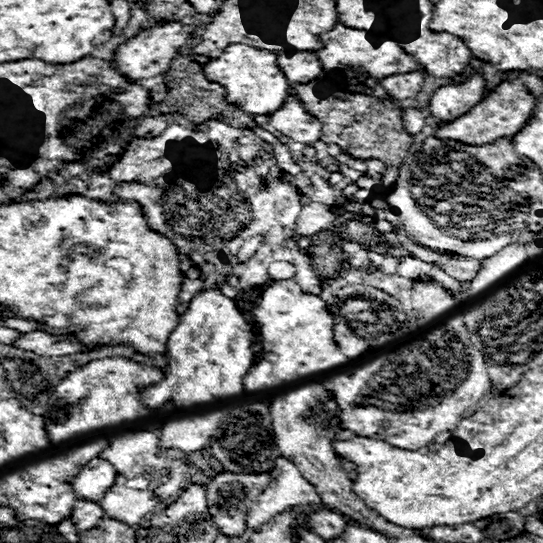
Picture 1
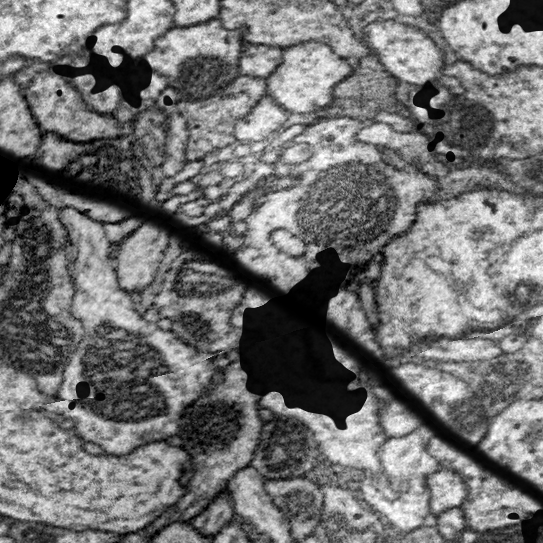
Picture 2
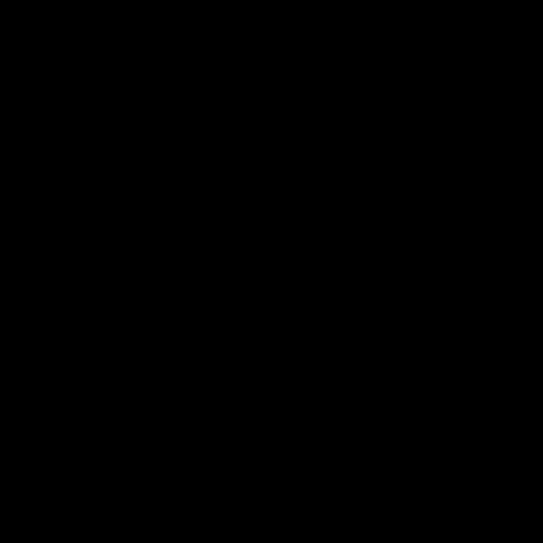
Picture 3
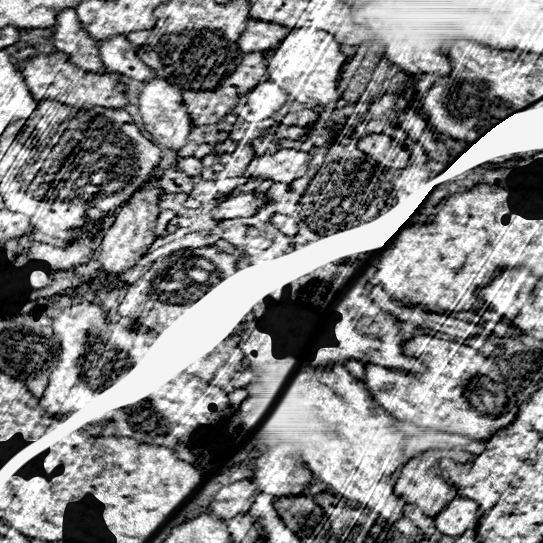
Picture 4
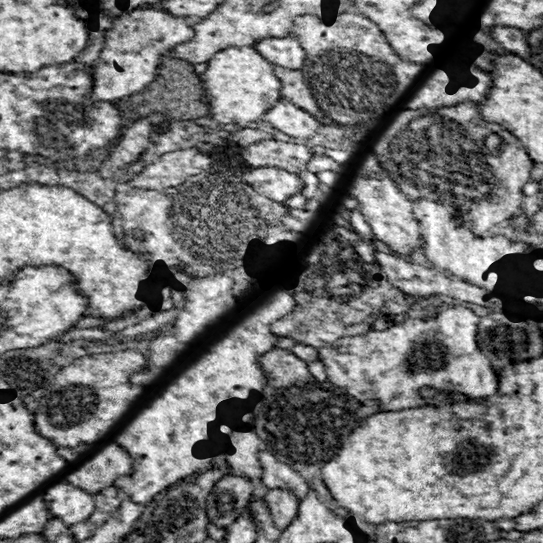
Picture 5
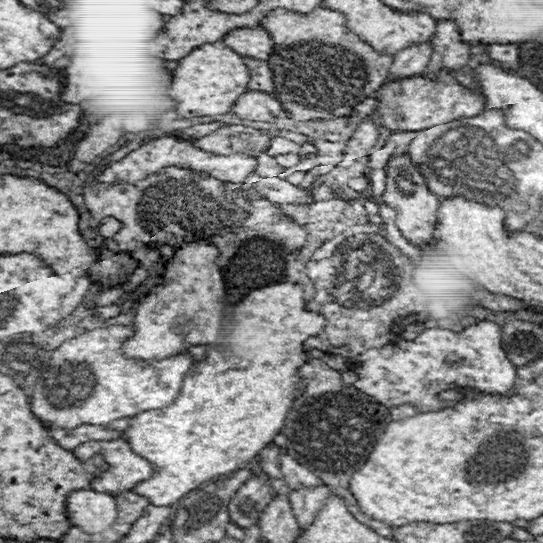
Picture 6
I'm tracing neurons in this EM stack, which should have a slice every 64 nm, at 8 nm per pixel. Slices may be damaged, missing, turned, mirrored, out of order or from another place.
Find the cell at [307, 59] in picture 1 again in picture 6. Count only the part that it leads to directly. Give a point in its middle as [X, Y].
[254, 43]

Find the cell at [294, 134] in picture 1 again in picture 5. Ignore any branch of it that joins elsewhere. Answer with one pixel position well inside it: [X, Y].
[290, 120]

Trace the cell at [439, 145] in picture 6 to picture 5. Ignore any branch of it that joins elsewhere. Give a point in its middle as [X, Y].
[451, 155]

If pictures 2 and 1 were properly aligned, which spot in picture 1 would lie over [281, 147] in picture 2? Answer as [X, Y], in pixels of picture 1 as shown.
[270, 146]

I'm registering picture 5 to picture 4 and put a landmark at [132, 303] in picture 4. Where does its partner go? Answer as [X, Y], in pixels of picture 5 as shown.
[393, 299]

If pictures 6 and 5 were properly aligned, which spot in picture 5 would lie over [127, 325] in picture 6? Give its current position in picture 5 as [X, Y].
[132, 348]

